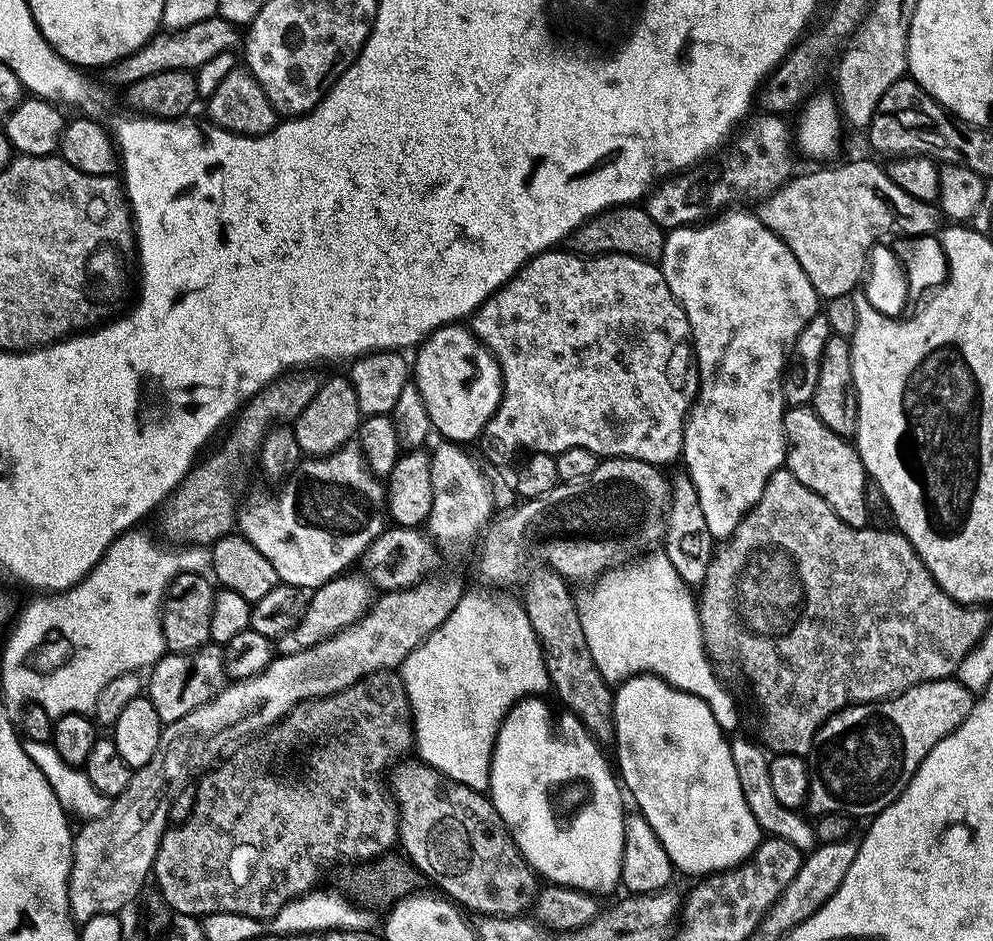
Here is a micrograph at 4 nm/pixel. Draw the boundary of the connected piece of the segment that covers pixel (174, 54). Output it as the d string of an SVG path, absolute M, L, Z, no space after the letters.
M217 14L206 18L204 21L194 22L193 25L174 28L171 31L161 30L157 32L134 54L107 65L103 69L102 76L105 76L103 76L103 79L109 85L121 84L121 86L127 86L134 82L142 82L142 78L162 74L162 70L190 70L195 72L197 68L206 66L206 62L210 62L210 58L214 58L217 54L236 52L241 44L241 29Z

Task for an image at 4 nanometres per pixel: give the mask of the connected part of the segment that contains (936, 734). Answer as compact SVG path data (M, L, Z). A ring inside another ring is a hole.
M949 678L947 680L932 680L928 684L919 684L913 688L908 688L905 692L898 692L894 696L889 696L887 700L879 701L878 706L875 703L849 704L848 707L840 709L840 711L833 714L821 728L816 729L816 733L812 735L810 771L808 774L808 798L806 801L807 811L818 812L816 814L846 814L846 812L852 811L857 812L860 816L872 818L875 817L876 813L886 810L899 796L901 796L901 794L904 793L906 786L914 778L918 766L926 758L926 754L930 754L930 750L934 750L934 746L938 746L938 742L942 742L942 738L946 738L968 717L973 703L974 693L966 686L962 686L959 680Z

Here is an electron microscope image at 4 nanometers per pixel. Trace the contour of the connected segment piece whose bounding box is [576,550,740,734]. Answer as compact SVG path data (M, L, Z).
M653 550L627 564L622 564L601 572L599 576L595 577L593 584L596 585L593 586L592 592L579 593L576 609L582 622L582 634L586 638L586 646L594 658L596 669L600 671L600 675L609 682L623 682L632 676L642 676L645 674L657 676L659 680L665 680L667 684L672 685L672 687L678 690L688 692L691 696L702 698L702 702L706 702L706 706L710 706L710 710L714 714L714 718L718 722L720 729L722 729L725 734L735 733L737 731L735 728L740 724L740 712L736 709L736 702L731 694L724 689L723 682L712 673L714 664L708 655L708 651L704 648L704 639L702 638L702 630L700 629L700 615L696 610L698 603L697 597L694 595L693 589L678 574L678 570L674 570L674 566L670 566L670 558L665 556L663 551Z

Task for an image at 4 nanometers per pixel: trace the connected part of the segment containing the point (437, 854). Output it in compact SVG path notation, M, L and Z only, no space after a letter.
M419 758L405 759L391 773L390 791L400 812L399 847L404 847L405 854L409 856L407 859L417 873L421 877L429 876L447 899L461 909L470 908L480 916L518 916L531 909L538 891L538 874L518 850L503 818L485 793L462 786L462 782L454 782Z

